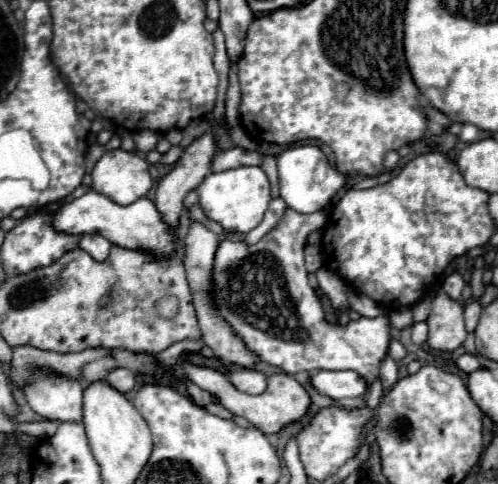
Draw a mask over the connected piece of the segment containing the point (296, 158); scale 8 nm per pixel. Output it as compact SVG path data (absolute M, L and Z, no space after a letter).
M297 145L283 151L277 157L279 167L279 187L283 201L297 213L315 213L323 211L333 195L345 185L345 175L329 165L325 153L319 145Z

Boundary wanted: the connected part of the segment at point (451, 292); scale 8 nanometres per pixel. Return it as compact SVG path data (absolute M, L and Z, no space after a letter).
M451 273L451 275L443 281L443 291L445 291L451 299L455 299L455 301L461 299L463 287L465 287L465 281L463 281L463 277L461 277L459 273Z

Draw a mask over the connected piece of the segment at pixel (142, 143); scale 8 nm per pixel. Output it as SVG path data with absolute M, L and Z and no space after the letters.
M137 131L133 133L133 141L135 141L135 147L143 153L155 149L155 143L159 141L159 133L153 133L153 131Z

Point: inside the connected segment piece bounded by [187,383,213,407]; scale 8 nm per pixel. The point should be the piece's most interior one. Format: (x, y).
(199, 396)

